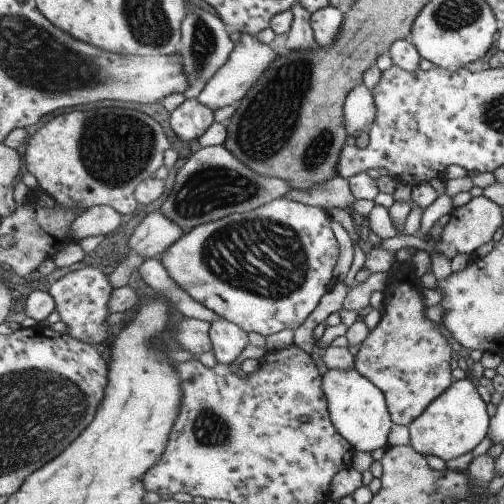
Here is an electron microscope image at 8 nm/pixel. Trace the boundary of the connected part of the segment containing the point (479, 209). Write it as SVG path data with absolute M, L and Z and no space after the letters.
M482 194L479 197L472 197L467 204L454 208L450 212L449 222L442 229L440 239L434 241L432 238L429 238L428 242L432 243L434 248L436 248L442 256L452 260L456 254L472 254L472 252L478 250L482 244L490 242L494 232L496 232L496 229L501 227L501 225L501 208Z

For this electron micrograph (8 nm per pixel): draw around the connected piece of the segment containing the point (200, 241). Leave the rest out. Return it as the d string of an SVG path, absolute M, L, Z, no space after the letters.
M284 197L260 207L260 210L234 214L186 232L161 261L171 278L196 301L240 325L246 332L258 332L266 337L286 328L298 330L312 316L312 310L328 292L328 282L330 288L336 285L334 266L338 256L338 242L330 230L328 214L317 206Z

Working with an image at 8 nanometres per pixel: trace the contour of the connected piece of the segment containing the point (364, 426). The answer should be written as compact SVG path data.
M355 368L348 370L328 369L322 376L322 387L323 393L327 397L327 409L332 424L354 447L354 450L372 452L378 448L388 447L388 435L394 424L387 409L384 393L375 384L372 384L371 380L368 380Z

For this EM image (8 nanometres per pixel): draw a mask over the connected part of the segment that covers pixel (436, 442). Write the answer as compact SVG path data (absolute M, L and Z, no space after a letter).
M465 378L453 382L407 427L411 445L416 452L424 456L434 455L447 462L451 458L474 450L484 440L488 435L489 419L486 403L480 397L474 382Z

